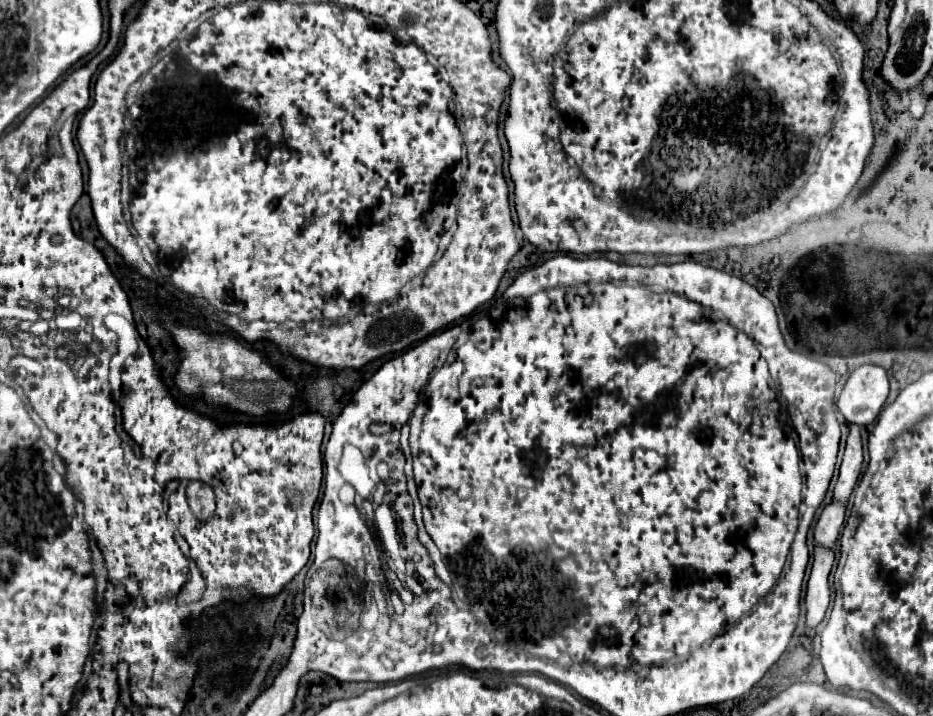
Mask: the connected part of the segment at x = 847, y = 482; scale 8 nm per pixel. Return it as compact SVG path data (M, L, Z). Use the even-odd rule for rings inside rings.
M853 424L849 426L849 436L847 436L847 448L843 454L843 464L839 470L839 480L833 490L833 498L847 502L857 480L861 474L863 466L863 446L861 446L861 426Z

